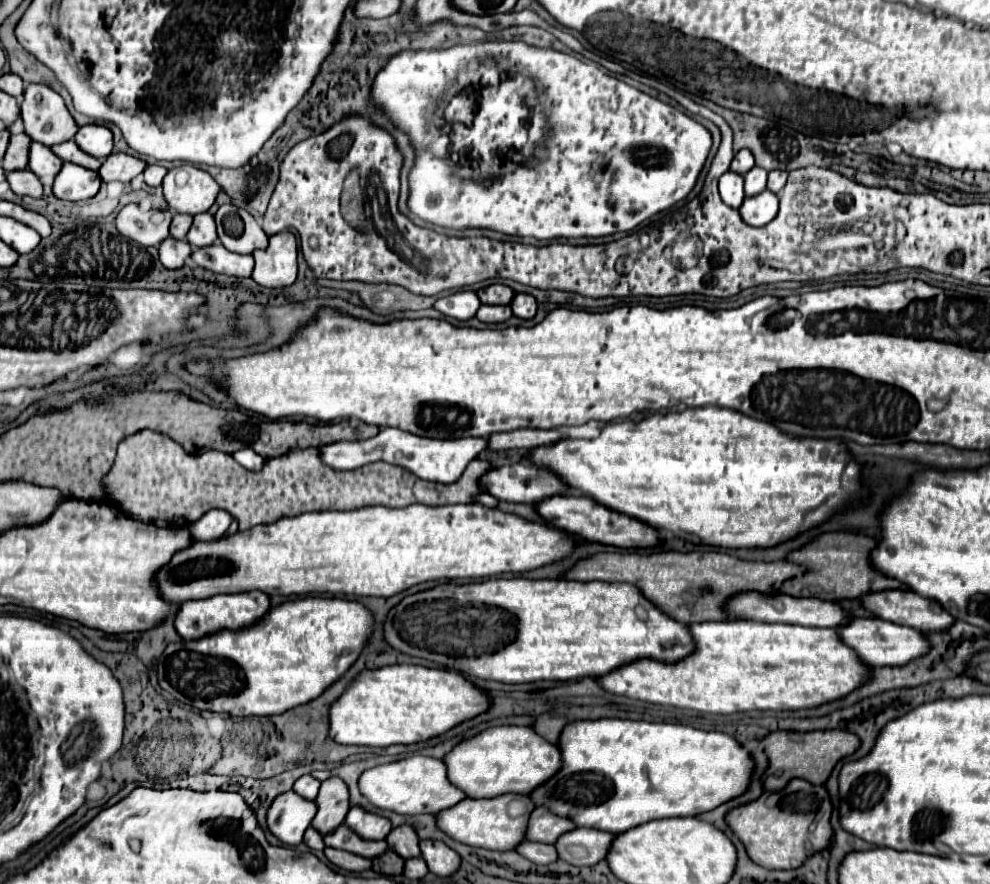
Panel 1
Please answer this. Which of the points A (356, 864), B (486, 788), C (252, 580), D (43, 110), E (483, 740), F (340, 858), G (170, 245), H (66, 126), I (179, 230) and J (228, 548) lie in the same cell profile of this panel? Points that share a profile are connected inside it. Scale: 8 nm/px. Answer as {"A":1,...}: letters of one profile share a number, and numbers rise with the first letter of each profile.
{"A":1,"B":2,"C":3,"D":4,"E":2,"F":1,"G":5,"H":4,"I":6,"J":3}

